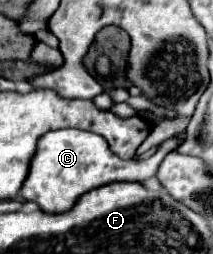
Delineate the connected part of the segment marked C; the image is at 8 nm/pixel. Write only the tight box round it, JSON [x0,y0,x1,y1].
[21,129,186,213]

